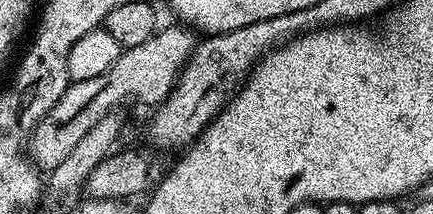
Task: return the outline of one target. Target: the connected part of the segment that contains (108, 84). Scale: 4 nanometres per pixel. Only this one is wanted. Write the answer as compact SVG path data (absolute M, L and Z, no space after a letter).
M182 24L163 25L144 44L136 44L136 48L123 50L122 55L104 72L104 76L92 76L92 80L71 82L66 87L64 96L56 100L56 104L34 127L28 143L29 153L33 161L43 171L49 172L65 160L88 136L104 116L115 113L125 102L143 102L149 108L157 108L170 95L172 88L178 83L182 69L190 58L196 45L196 34L193 29Z

